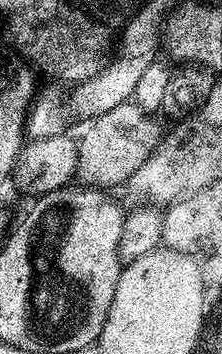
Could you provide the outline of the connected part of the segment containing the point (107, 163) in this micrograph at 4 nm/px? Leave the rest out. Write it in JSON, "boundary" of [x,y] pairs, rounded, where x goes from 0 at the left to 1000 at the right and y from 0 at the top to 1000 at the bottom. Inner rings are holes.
{"boundary":[[[595,282],[536,291],[536,302],[500,302],[500,314],[464,314],[464,325],[414,333],[347,398],[356,460],[342,508],[369,525],[459,540],[505,537],[505,523],[559,525],[581,500],[662,460],[725,401],[734,362],[707,336],[694,322],[644,316]]]}

